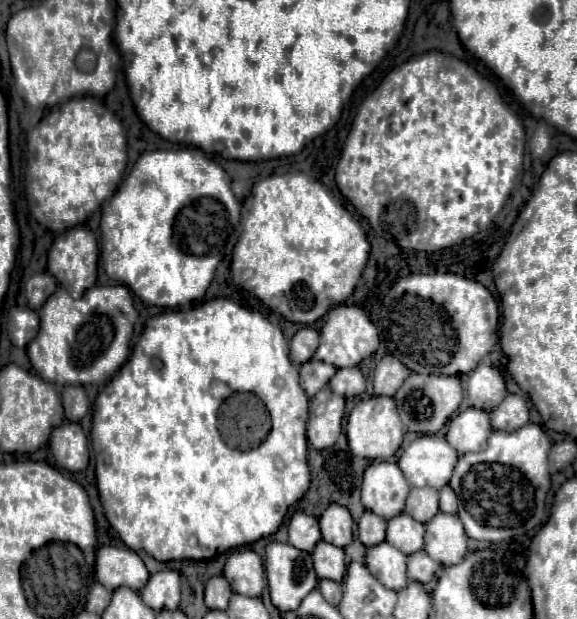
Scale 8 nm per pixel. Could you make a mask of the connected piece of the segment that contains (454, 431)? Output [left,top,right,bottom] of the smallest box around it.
[446,408,492,454]

